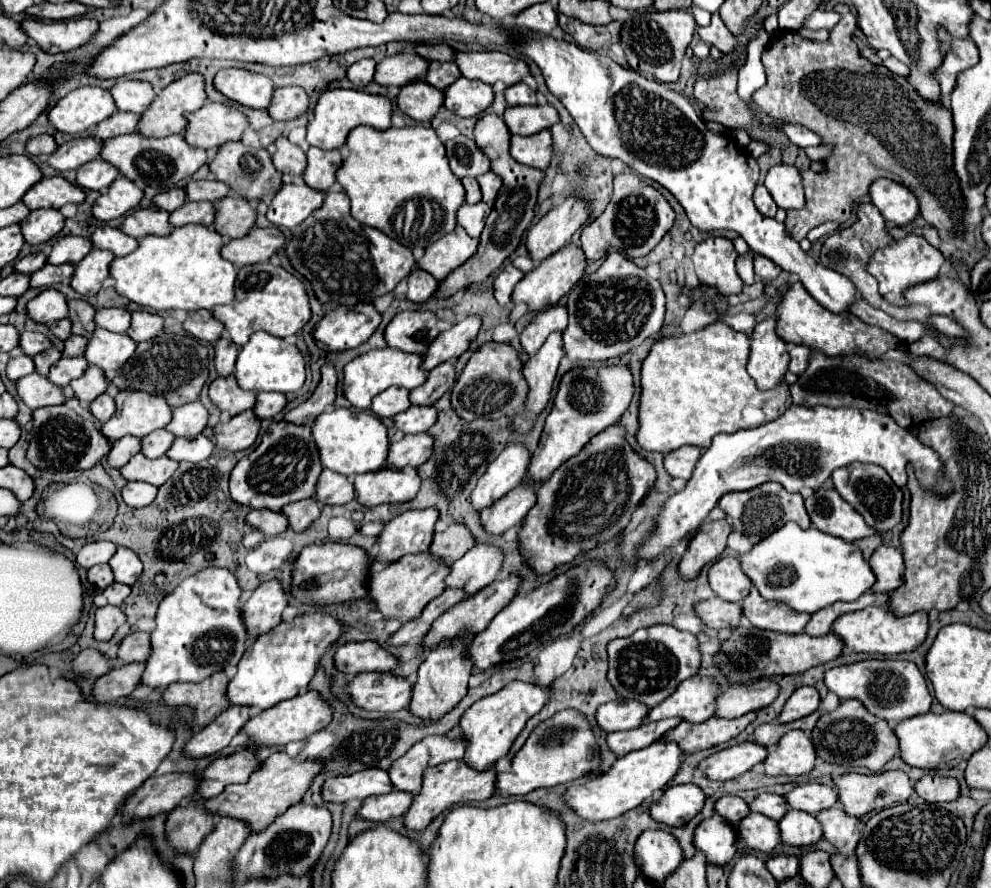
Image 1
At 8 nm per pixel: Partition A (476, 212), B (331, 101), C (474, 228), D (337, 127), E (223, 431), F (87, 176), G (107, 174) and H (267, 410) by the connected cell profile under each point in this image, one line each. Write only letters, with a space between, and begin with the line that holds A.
A C
B D
E
F G
H

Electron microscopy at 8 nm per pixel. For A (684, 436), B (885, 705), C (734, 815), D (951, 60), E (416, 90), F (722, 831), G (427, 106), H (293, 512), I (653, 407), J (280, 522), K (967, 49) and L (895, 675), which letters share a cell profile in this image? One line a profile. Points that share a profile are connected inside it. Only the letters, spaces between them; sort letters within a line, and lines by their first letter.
A I
B L
C
D K
E G
F
H
J

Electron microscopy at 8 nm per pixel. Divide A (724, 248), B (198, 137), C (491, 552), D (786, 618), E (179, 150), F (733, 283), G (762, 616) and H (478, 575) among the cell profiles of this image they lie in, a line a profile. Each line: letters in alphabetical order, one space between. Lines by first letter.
A F
B
C H
D G
E

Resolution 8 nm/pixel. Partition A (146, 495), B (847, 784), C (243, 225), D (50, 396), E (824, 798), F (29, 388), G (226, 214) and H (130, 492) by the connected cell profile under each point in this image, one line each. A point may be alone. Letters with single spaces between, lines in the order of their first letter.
A H
B
C G
D F
E

